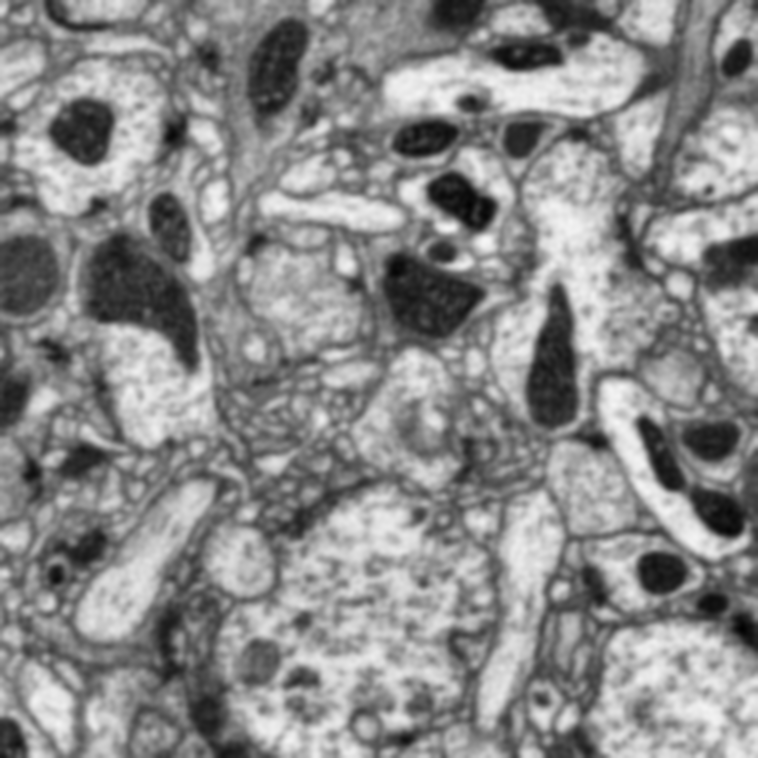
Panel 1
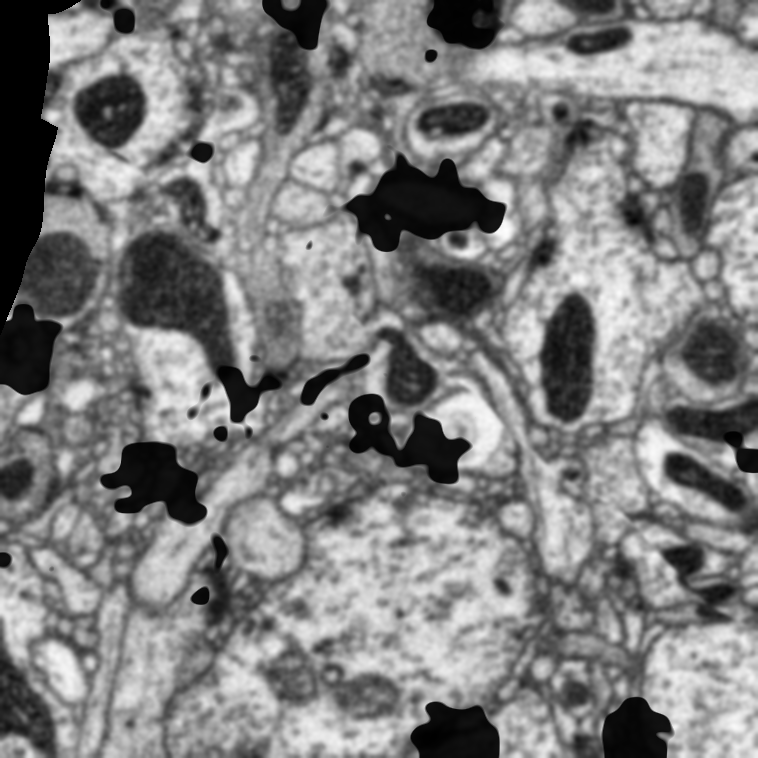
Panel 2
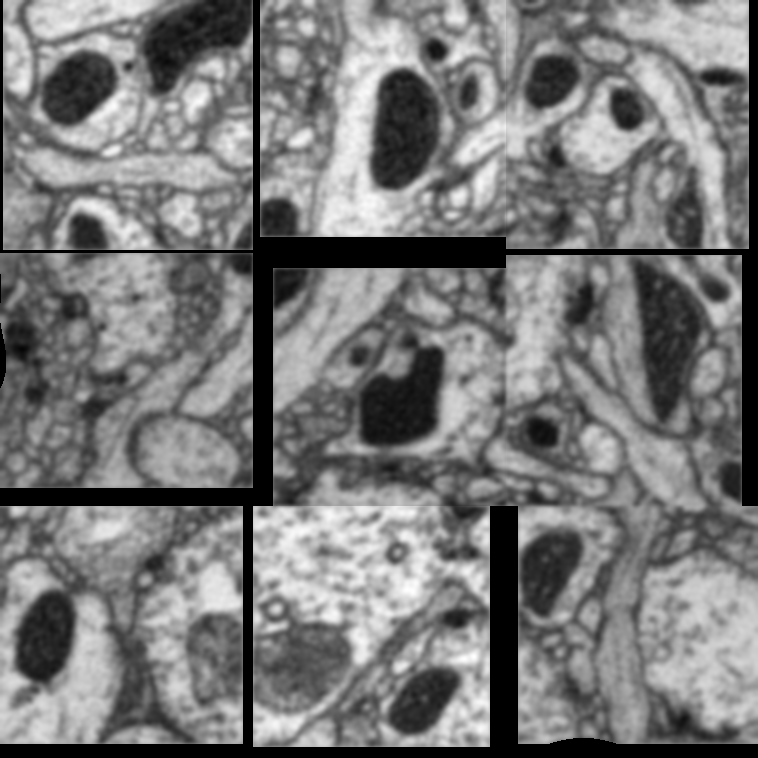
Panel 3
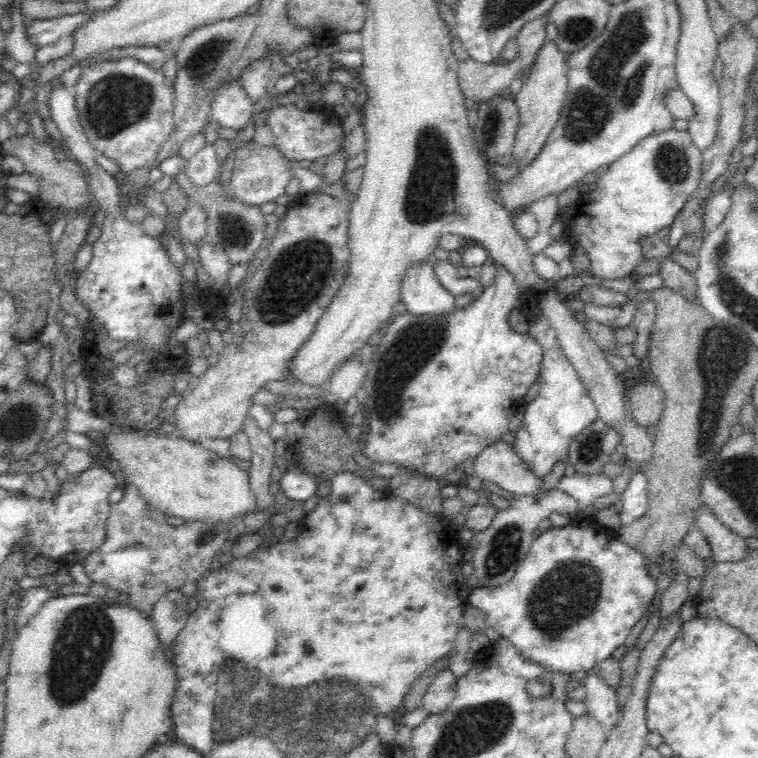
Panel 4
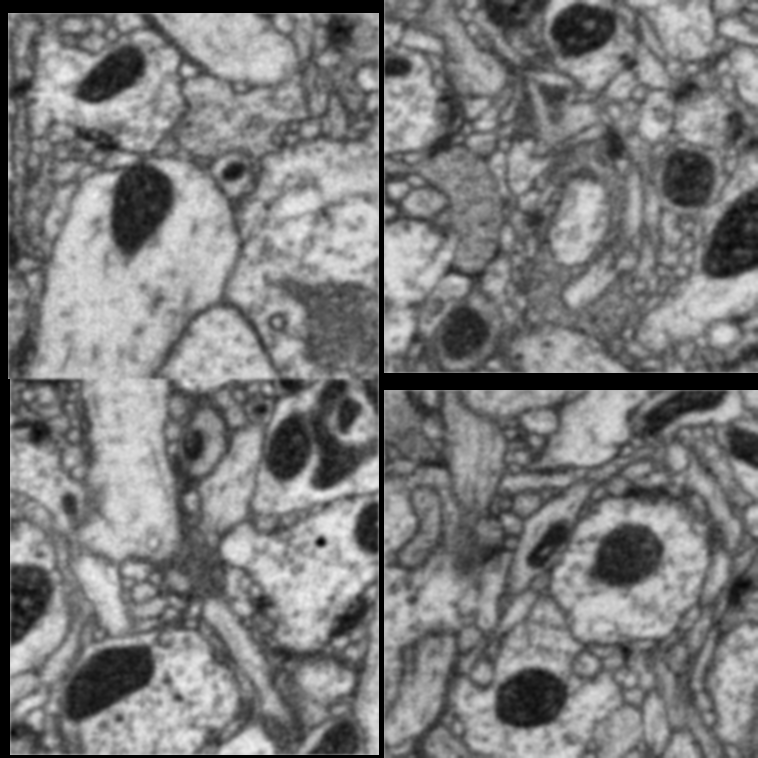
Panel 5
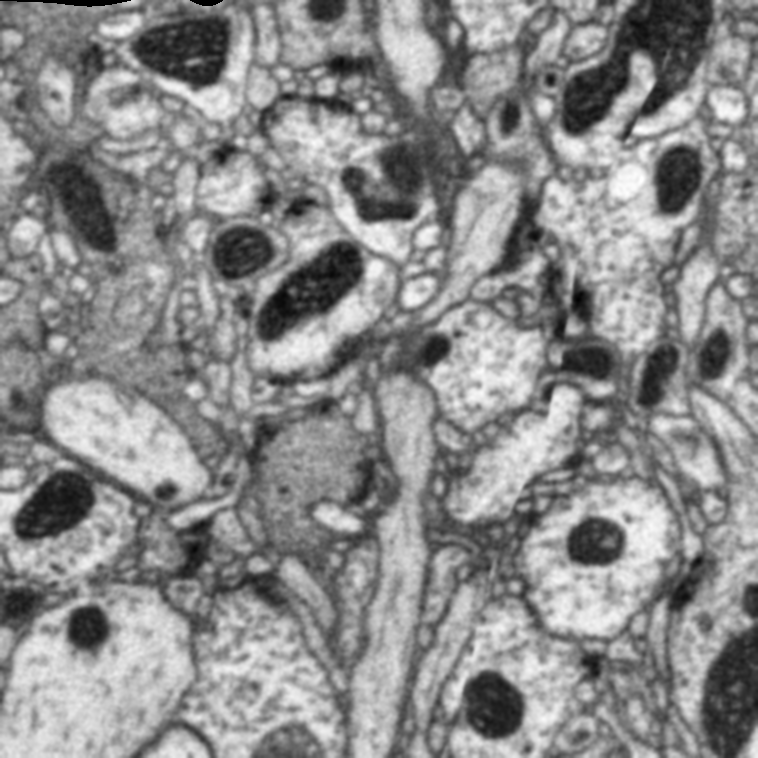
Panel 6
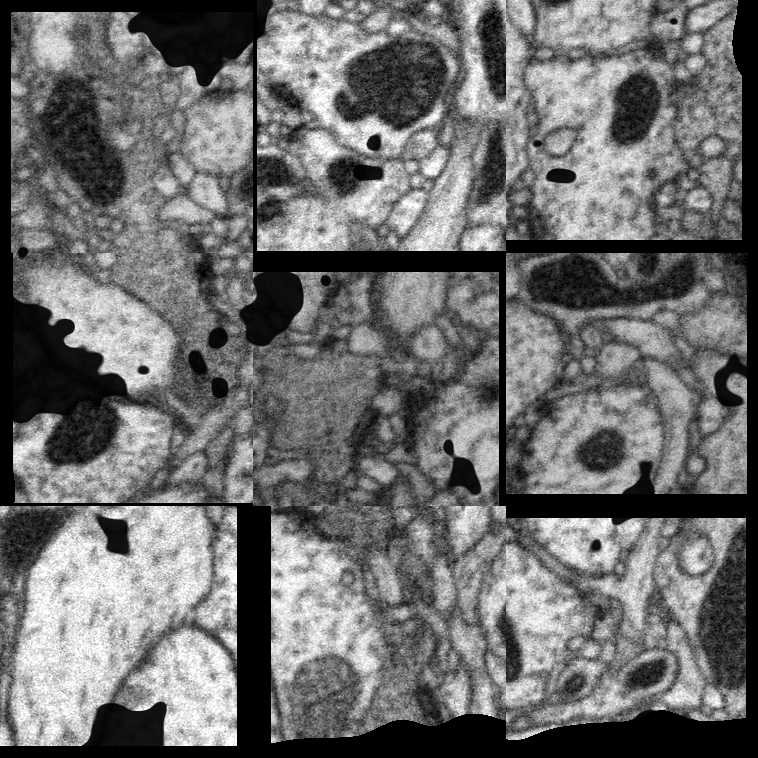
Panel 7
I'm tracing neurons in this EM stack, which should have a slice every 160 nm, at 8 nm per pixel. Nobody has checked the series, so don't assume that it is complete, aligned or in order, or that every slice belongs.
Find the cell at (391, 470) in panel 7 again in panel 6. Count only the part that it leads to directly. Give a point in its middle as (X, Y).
(330, 514)

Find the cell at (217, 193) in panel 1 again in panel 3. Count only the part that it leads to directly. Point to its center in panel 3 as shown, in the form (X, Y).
(197, 101)

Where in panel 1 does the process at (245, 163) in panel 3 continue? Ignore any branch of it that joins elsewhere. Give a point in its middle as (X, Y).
(317, 173)

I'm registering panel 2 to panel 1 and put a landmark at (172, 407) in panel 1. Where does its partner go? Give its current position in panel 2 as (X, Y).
(207, 407)

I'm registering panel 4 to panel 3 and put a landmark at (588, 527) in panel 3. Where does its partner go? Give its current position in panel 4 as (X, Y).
(595, 582)

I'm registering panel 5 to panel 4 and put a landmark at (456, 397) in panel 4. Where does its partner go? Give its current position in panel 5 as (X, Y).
(145, 735)

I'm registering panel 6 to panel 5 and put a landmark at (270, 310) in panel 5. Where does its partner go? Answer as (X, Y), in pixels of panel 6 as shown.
(218, 744)

